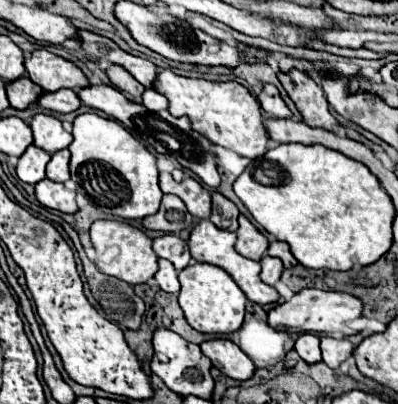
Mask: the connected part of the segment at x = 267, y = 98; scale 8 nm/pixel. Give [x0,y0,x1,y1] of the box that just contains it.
[257,85,293,119]

